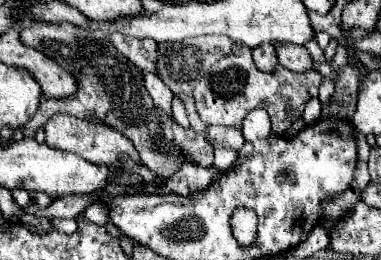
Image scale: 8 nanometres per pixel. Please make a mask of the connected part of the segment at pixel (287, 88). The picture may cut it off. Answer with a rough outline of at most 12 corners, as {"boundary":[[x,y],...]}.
{"boundary":[[234,44],[196,84],[206,124],[240,128],[264,108],[282,134],[310,98],[318,72],[258,72]]}

